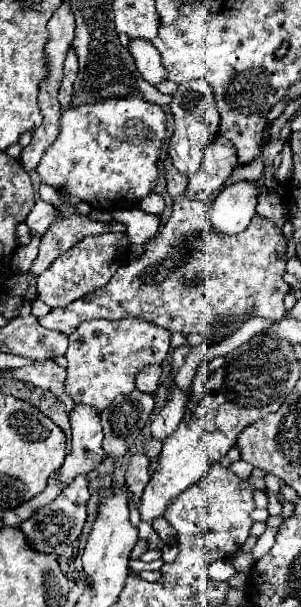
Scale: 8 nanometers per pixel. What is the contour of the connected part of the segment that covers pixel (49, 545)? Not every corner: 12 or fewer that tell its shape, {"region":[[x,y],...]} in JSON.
{"region":[[86,475],[20,525],[38,553],[60,555],[86,523]]}

